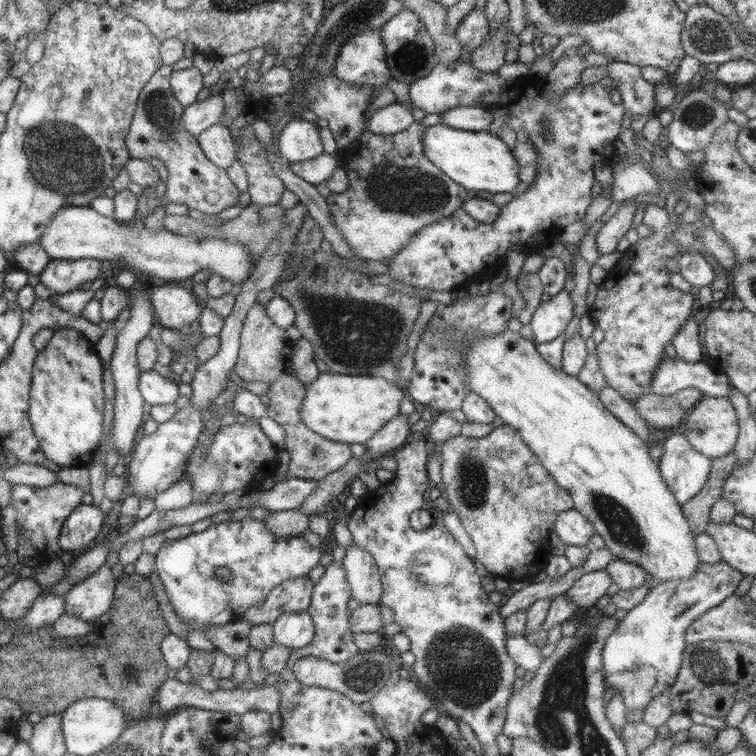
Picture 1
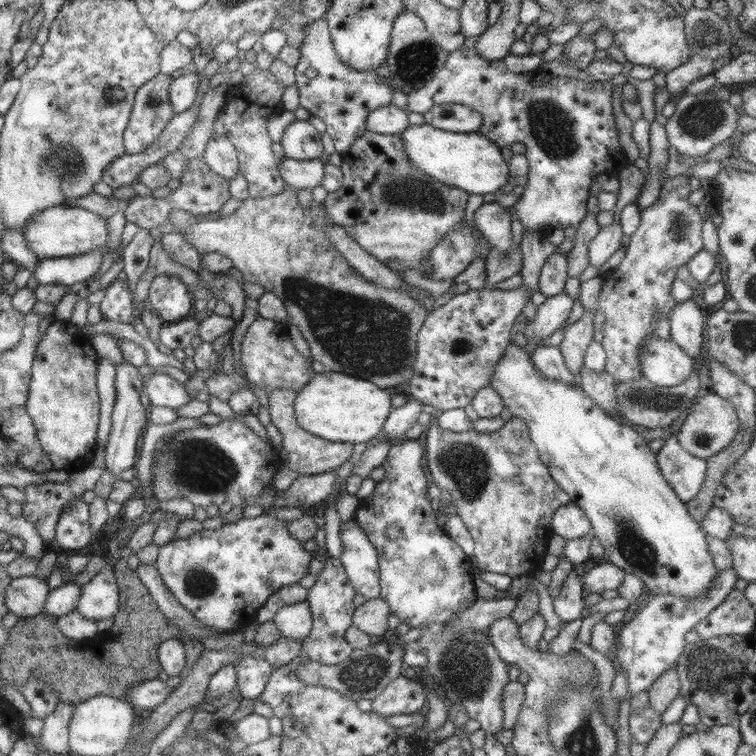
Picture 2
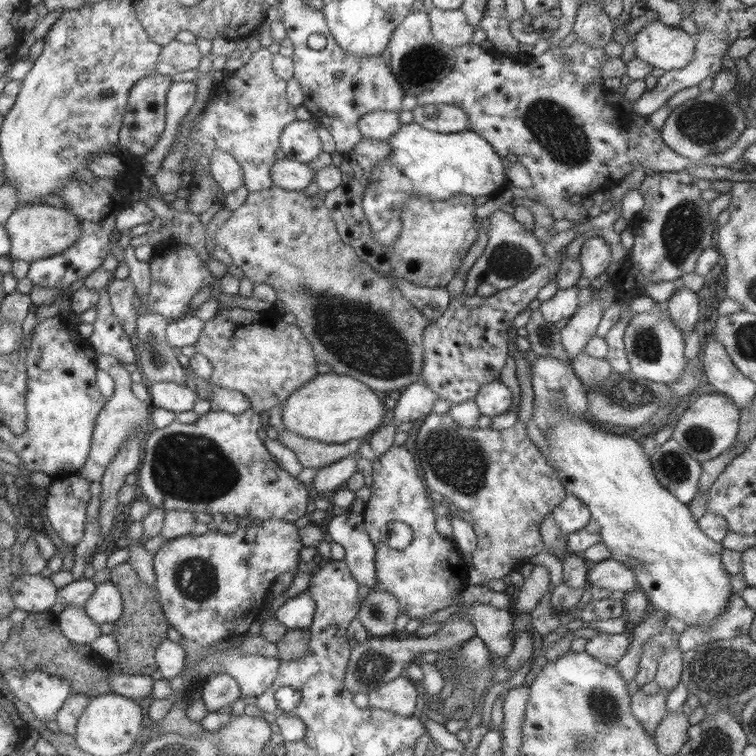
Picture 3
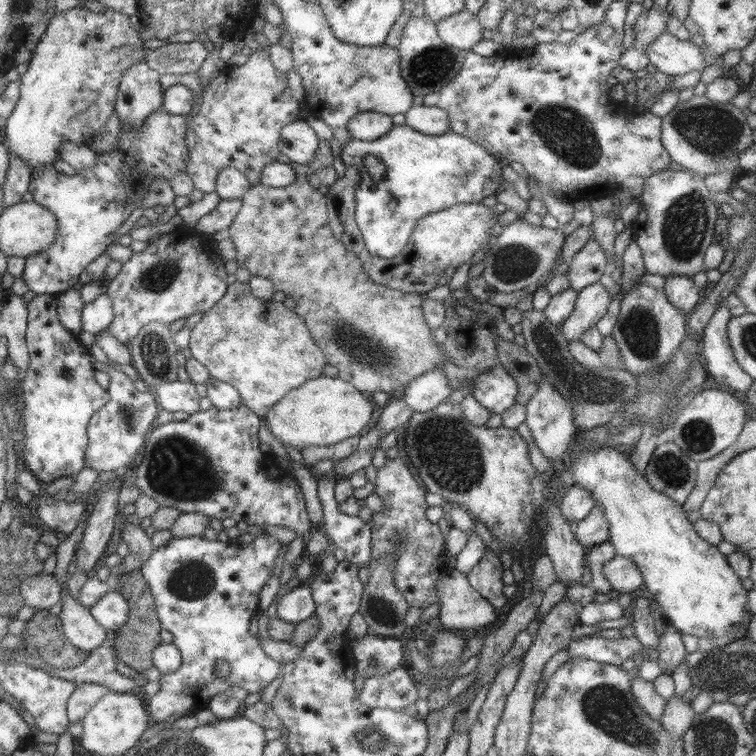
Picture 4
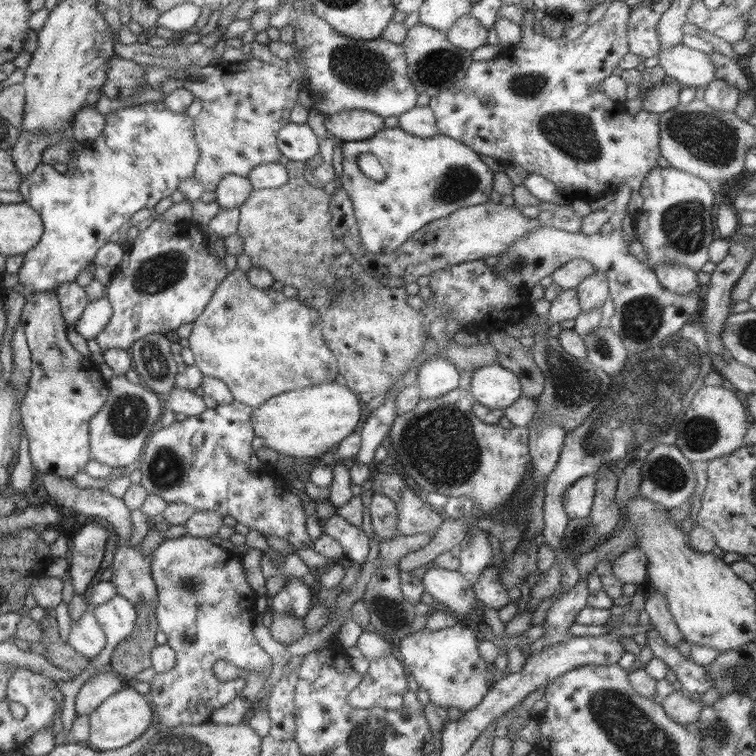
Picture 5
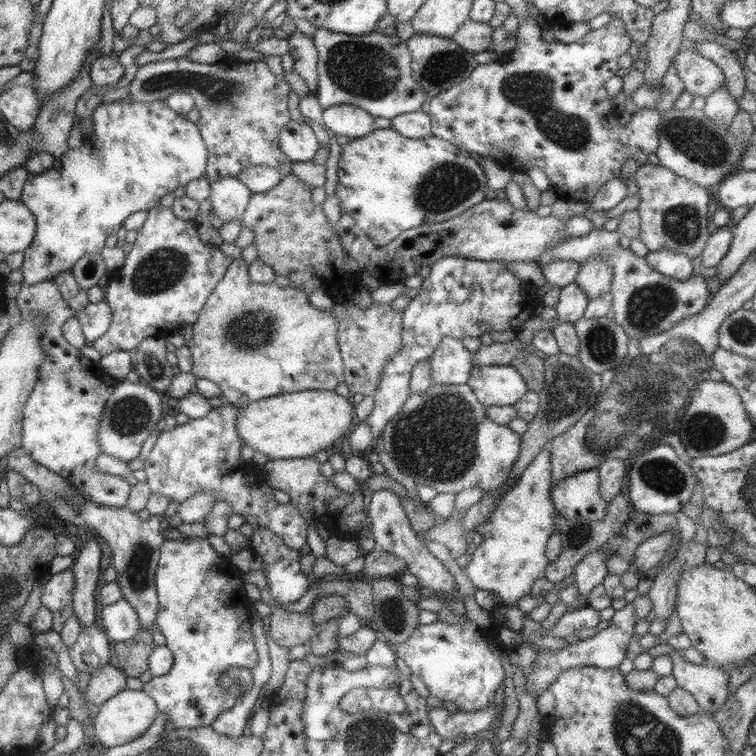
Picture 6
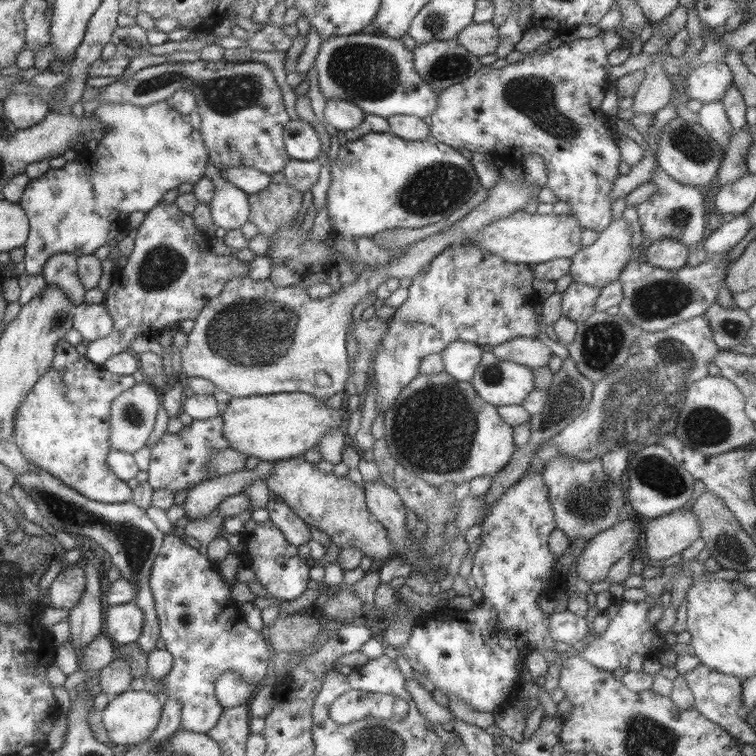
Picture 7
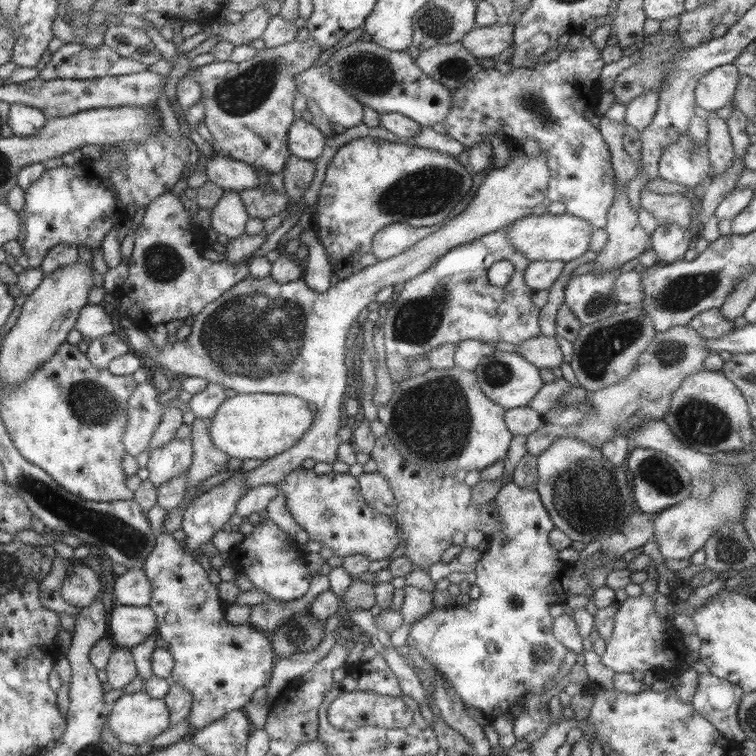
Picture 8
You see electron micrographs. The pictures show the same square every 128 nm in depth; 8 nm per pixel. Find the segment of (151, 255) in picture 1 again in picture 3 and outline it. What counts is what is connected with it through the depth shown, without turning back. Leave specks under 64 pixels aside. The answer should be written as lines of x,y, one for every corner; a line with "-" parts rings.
45,204
17,206
2,226
5,228
7,237
9,237
9,243
11,243
8,254
10,259
27,263
63,252
67,246
71,246
75,240
79,240
79,234
81,234
81,229
79,229
81,223
77,223
75,215
67,213
64,209

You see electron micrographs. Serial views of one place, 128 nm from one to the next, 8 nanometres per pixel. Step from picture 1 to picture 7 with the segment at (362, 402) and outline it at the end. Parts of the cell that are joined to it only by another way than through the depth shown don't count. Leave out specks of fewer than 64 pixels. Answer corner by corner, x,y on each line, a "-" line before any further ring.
304,392
231,397
227,403
219,406
223,438
230,449
245,454
245,457
255,457
259,460
277,462
303,455
306,450
315,446
317,439
326,433
328,428
338,427
341,422
339,409
326,408
322,401

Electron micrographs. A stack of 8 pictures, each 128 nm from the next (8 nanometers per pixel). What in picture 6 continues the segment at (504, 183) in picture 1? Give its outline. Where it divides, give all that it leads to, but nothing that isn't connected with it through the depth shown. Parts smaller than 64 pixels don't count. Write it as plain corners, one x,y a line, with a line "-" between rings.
373,128
365,136
350,139
341,146
337,163
335,195
340,213
348,213
355,225
371,238
373,246
383,247
401,232
422,225
444,222
485,199
487,179
469,153
437,138
405,138
392,128

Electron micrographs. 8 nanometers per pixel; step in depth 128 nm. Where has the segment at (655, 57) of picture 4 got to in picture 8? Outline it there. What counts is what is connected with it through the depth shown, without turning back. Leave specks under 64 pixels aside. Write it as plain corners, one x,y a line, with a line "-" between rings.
732,63
708,70
694,88
696,106
707,111
728,106
734,97
739,75

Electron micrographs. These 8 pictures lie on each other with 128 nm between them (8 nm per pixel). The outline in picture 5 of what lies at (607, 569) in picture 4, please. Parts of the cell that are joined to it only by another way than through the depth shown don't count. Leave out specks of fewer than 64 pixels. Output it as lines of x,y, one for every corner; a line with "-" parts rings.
629,547
612,562
613,574
622,582
635,586
647,578
647,557
638,548

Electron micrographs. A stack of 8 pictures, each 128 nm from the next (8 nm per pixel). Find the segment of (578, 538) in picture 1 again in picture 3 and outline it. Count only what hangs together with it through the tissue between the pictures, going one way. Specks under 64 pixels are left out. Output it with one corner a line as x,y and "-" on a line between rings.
569,494
551,511
555,524
562,534
569,535
589,522
589,509
575,496

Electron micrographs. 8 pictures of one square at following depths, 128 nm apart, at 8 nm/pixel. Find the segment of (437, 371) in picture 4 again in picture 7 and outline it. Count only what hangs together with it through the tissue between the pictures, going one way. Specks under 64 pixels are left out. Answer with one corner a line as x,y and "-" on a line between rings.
450,342
441,353
443,371
460,381
470,381
479,364
481,347
470,342

